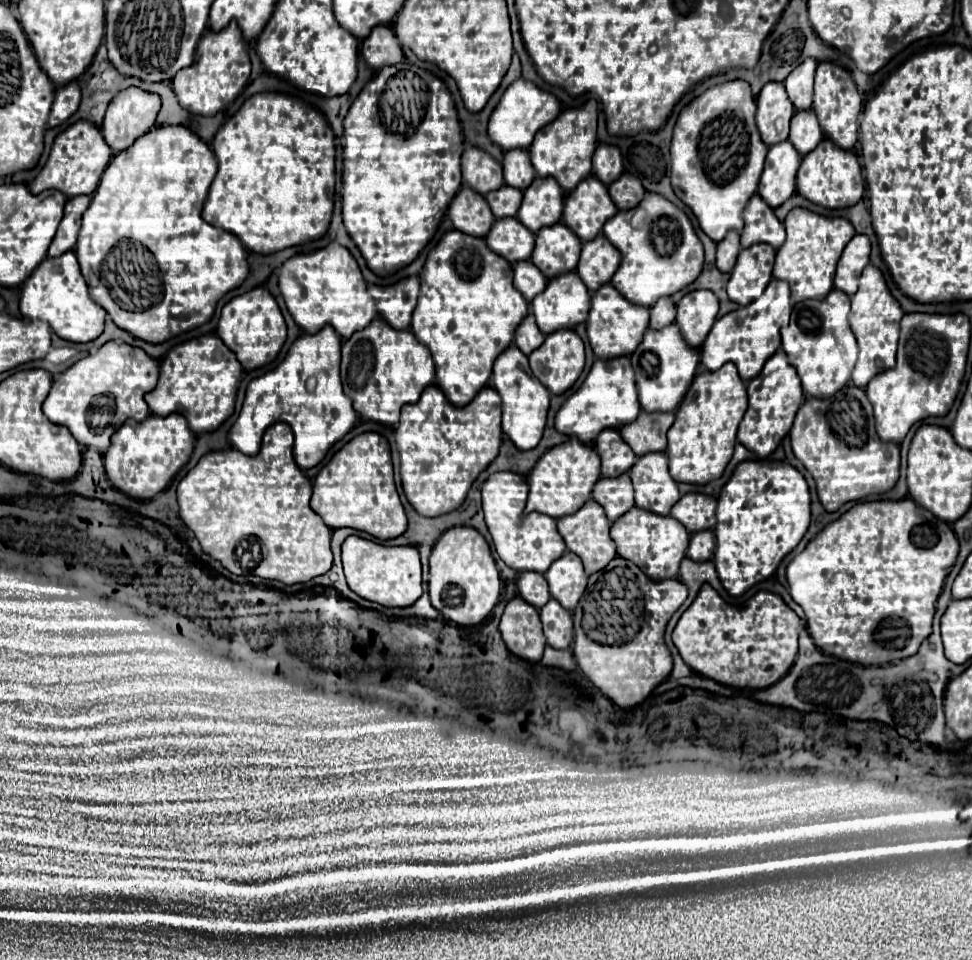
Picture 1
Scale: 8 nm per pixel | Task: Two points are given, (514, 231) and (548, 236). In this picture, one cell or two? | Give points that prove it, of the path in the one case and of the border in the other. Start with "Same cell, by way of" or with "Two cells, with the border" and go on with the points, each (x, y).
Two cells, with the border (530, 260), (530, 256), (532, 255), (534, 244), (536, 241), (536, 234)

